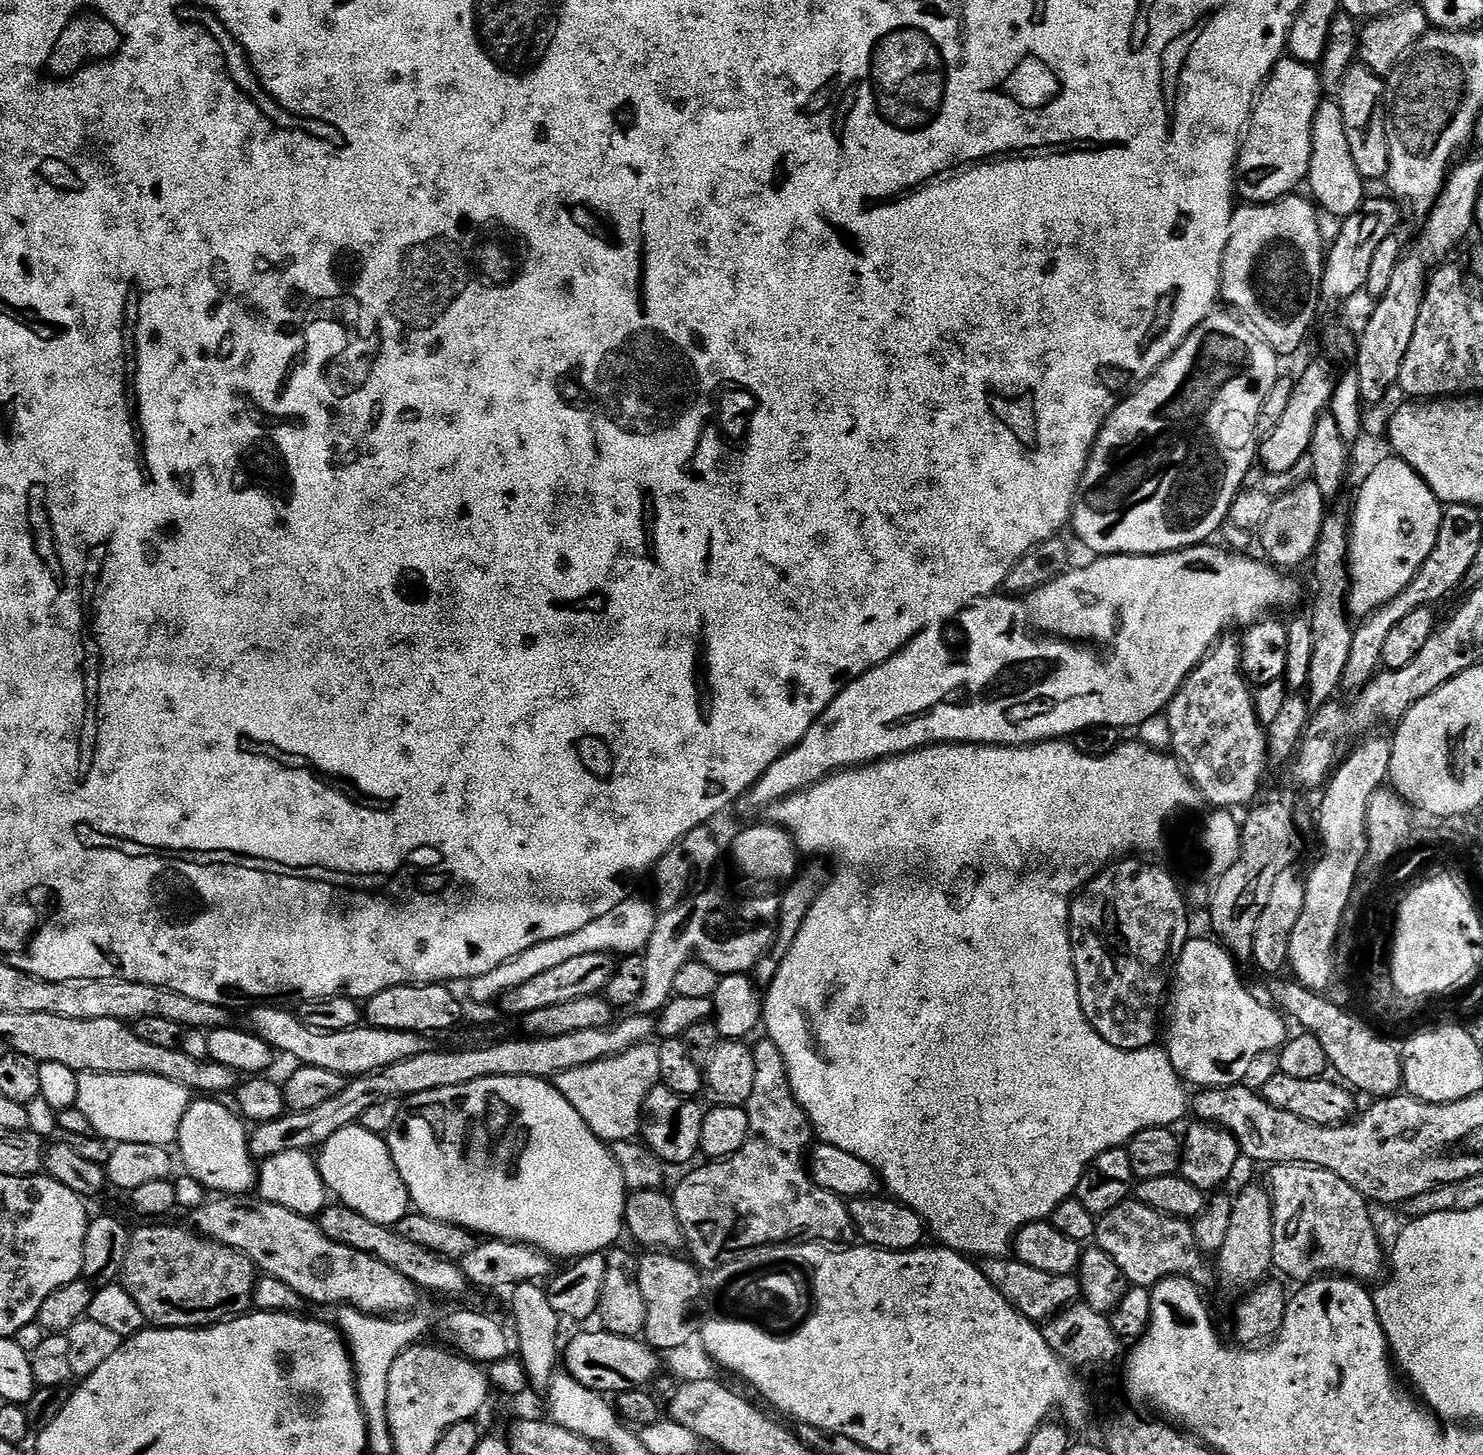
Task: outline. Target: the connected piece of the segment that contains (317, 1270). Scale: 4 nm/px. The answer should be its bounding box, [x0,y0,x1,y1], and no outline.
[190,1194,422,1318]

